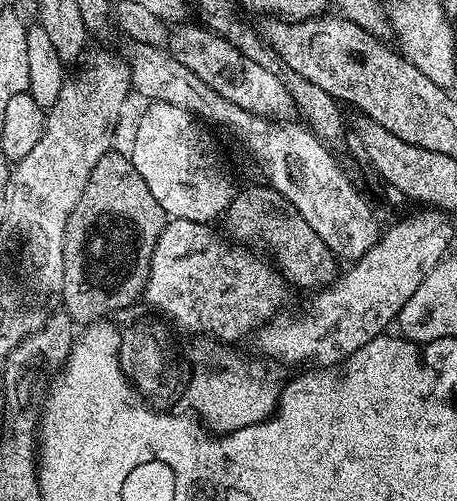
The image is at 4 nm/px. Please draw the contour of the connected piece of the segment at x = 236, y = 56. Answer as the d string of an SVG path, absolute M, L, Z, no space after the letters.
M186 22L174 27L171 32L172 59L183 62L187 70L192 70L215 94L223 94L227 102L235 102L235 106L243 106L256 116L268 116L278 122L285 122L294 115L295 105L293 96L287 90L280 76L271 74L259 62L251 62L233 44L227 42L222 36L216 36L200 23Z

